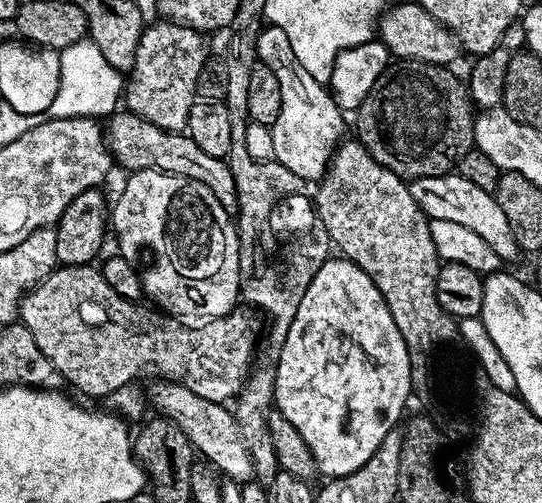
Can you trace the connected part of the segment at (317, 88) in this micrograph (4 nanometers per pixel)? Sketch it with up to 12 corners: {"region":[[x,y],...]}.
{"region":[[267,25],[258,62],[283,101],[273,161],[321,179],[343,141],[344,111]]}

